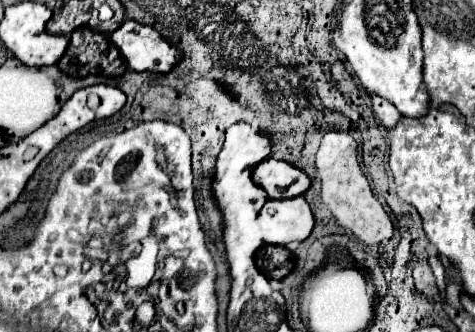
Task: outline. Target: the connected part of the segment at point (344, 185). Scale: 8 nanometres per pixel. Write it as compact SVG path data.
M342 131L324 133L320 149L316 153L316 169L322 181L322 203L334 213L336 223L344 229L350 229L364 247L384 245L392 237L394 225L390 215L374 197L370 183L362 173L362 167L358 163L358 143Z

